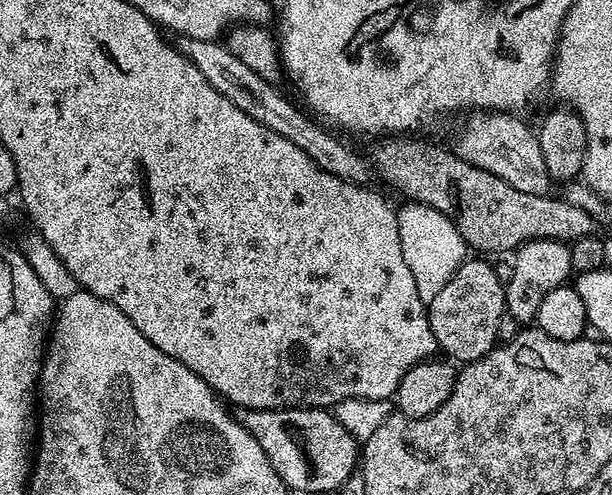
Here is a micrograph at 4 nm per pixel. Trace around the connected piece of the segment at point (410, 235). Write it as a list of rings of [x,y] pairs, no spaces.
[[[408,201],[407,206],[399,206],[397,228],[401,232],[401,252],[405,252],[405,264],[409,264],[409,272],[413,272],[413,280],[417,280],[417,292],[426,304],[449,284],[453,272],[461,268],[468,257],[469,247],[461,232],[437,208],[426,206],[420,202]]]

